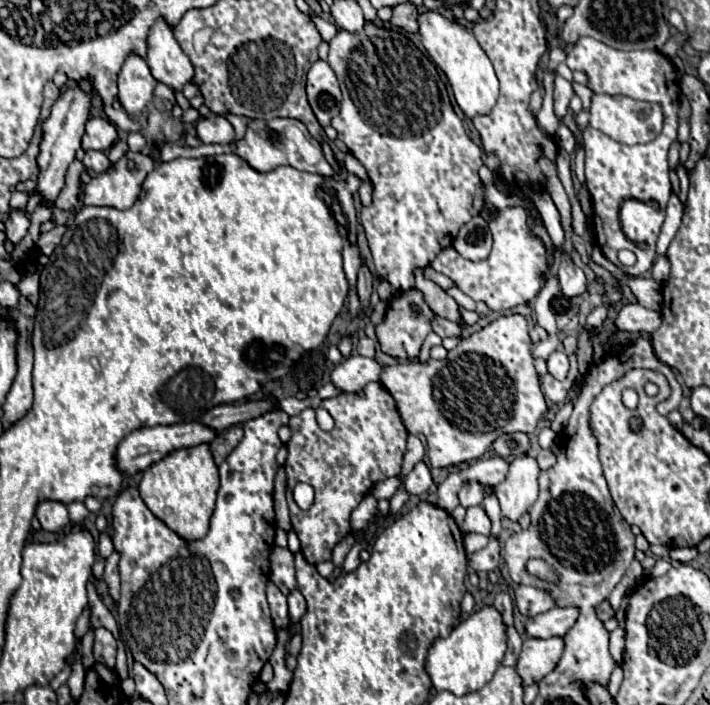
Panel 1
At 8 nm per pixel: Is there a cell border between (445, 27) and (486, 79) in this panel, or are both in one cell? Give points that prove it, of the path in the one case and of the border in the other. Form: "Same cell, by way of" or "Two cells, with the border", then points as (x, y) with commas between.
Same cell, by way of (466, 49)

